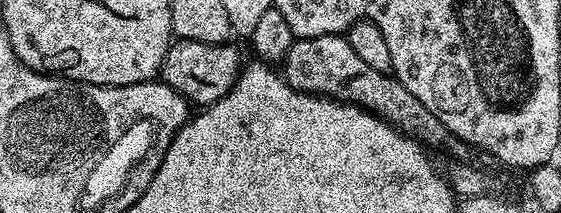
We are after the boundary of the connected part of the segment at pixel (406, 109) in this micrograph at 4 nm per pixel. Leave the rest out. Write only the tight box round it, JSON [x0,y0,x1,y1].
[280,34,468,158]

